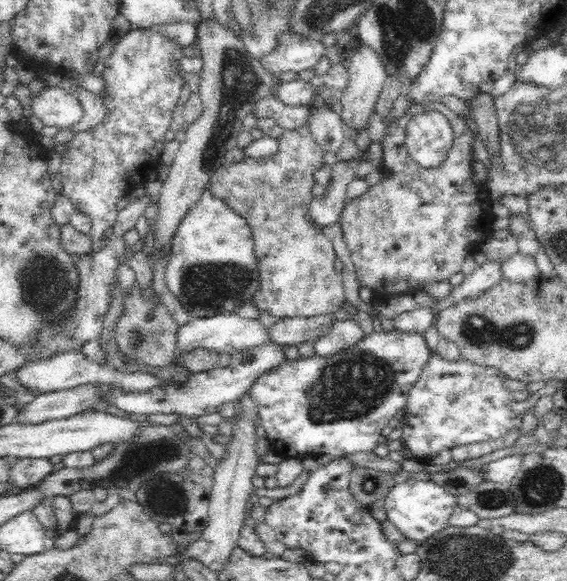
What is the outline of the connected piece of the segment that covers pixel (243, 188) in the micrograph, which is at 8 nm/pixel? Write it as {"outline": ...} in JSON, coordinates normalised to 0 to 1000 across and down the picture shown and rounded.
{"outline":[[[556,160],[547,172],[547,177],[541,179],[543,184],[543,205],[524,220],[519,222],[501,222],[496,234],[490,236],[490,260],[480,267],[471,267],[460,272],[443,272],[429,270],[422,279],[397,281],[390,284],[379,296],[374,296],[372,306],[365,317],[365,322],[372,325],[372,332],[383,341],[395,344],[422,372],[427,372],[434,384],[443,391],[444,408],[448,415],[446,435],[453,441],[453,470],[457,470],[457,496],[453,503],[446,503],[443,516],[439,516],[439,525],[444,525],[457,535],[457,542],[466,539],[474,539],[478,544],[485,546],[489,552],[506,547],[517,547],[517,544],[559,544],[559,540],[577,540],[577,537],[598,537],[601,523],[610,520],[608,499],[603,485],[603,472],[594,468],[594,441],[589,430],[584,413],[570,401],[566,394],[568,389],[561,387],[545,368],[545,351],[552,344],[561,343],[559,337],[552,334],[552,320],[556,320],[556,296],[570,286],[570,269],[571,258],[566,255],[566,250],[559,248],[549,222],[545,222],[545,213],[549,213],[549,200],[573,186],[575,176],[573,170],[563,162]]]}

